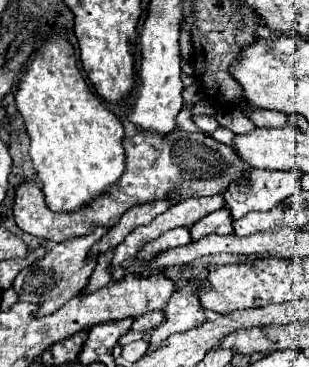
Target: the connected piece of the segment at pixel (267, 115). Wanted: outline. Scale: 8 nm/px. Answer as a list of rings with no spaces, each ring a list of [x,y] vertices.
[[[258,109],[258,111],[250,113],[248,117],[256,123],[256,127],[266,127],[266,129],[270,129],[270,127],[288,127],[288,115],[278,113],[278,111]]]

